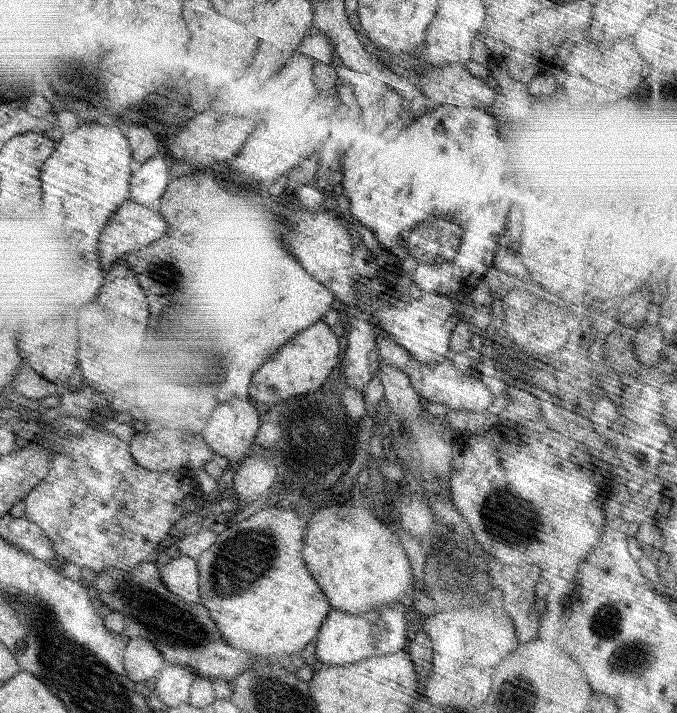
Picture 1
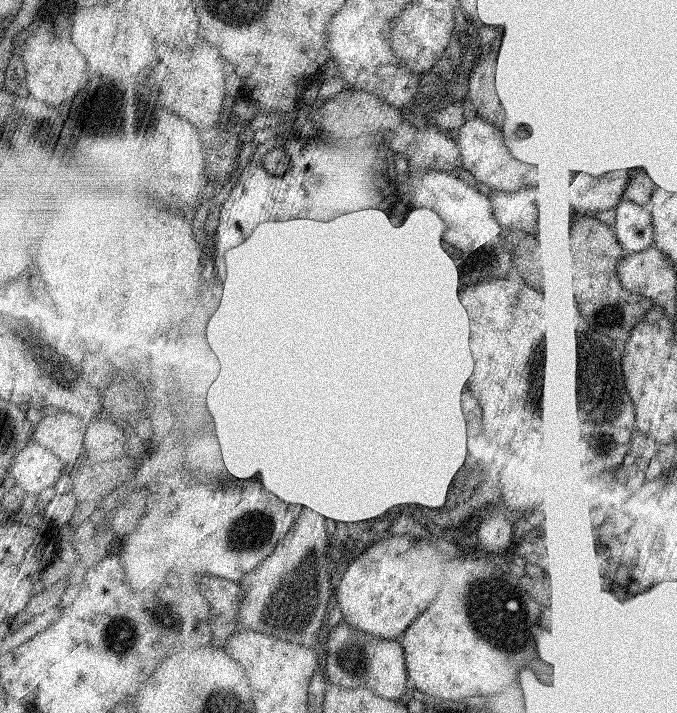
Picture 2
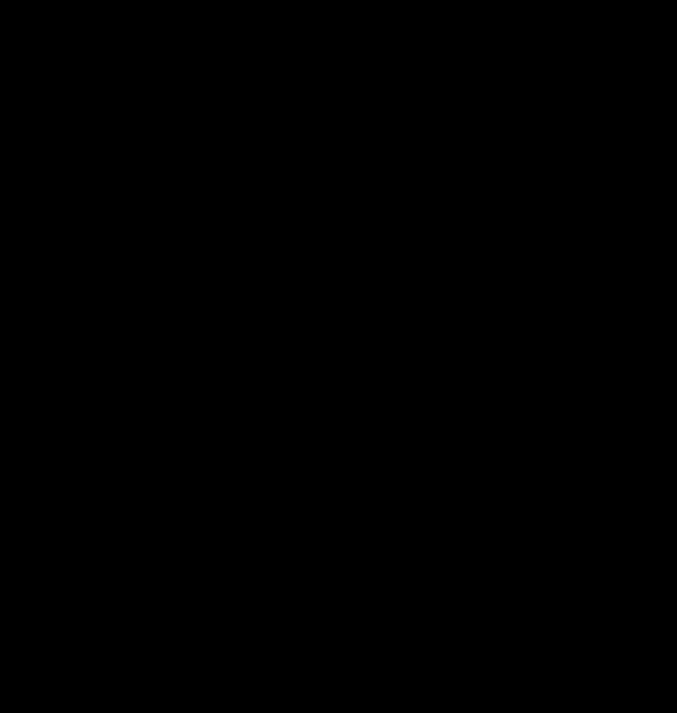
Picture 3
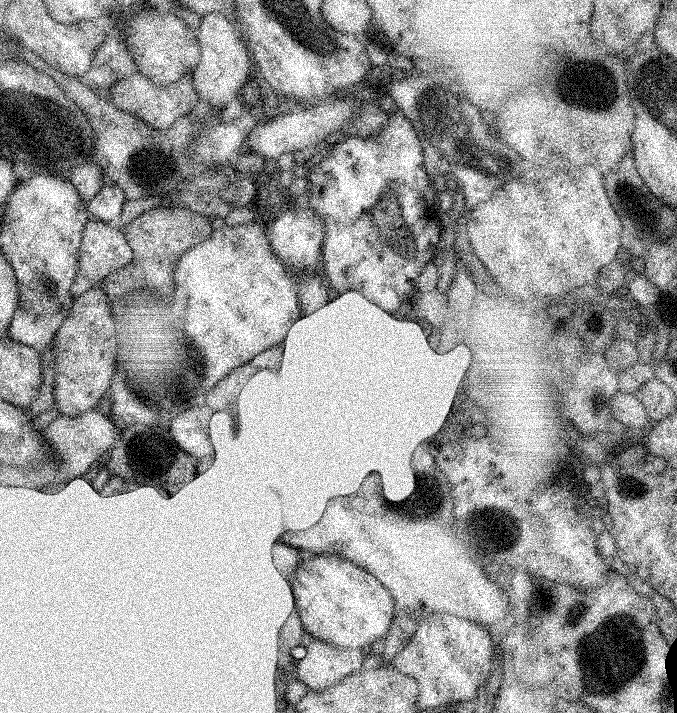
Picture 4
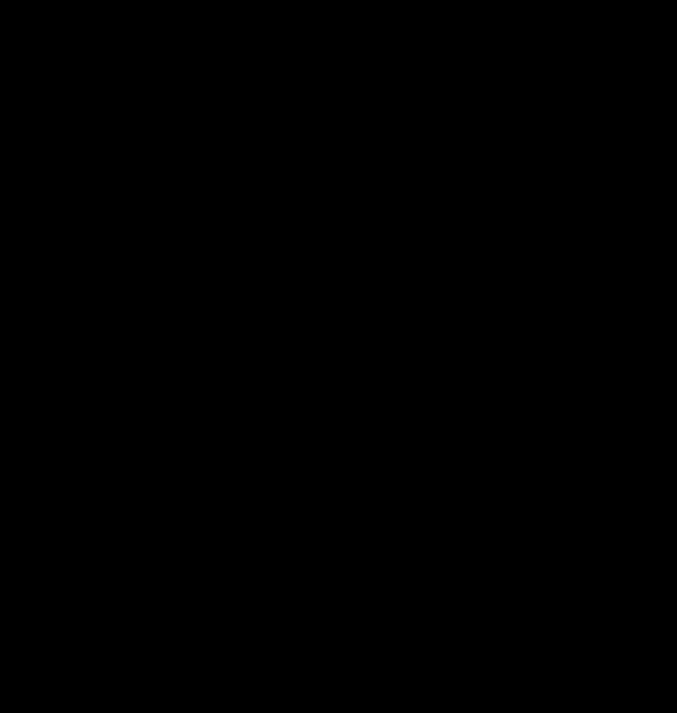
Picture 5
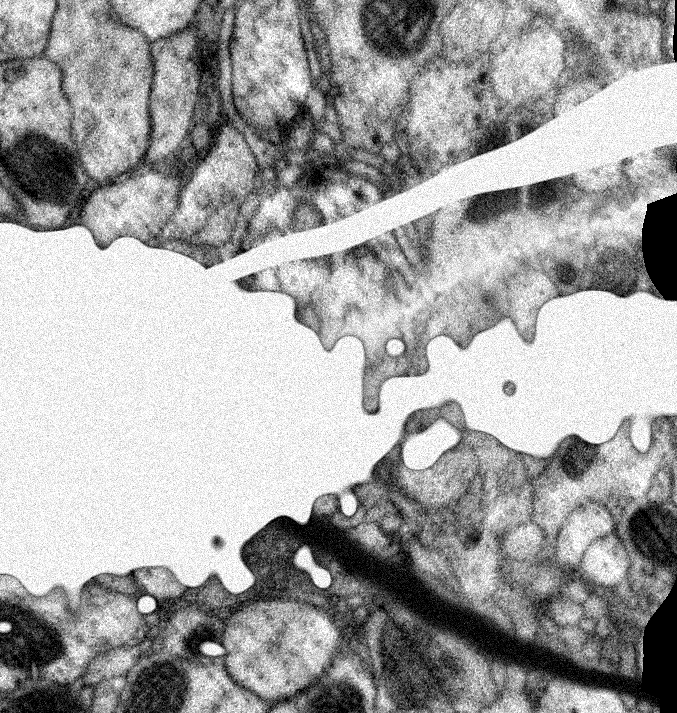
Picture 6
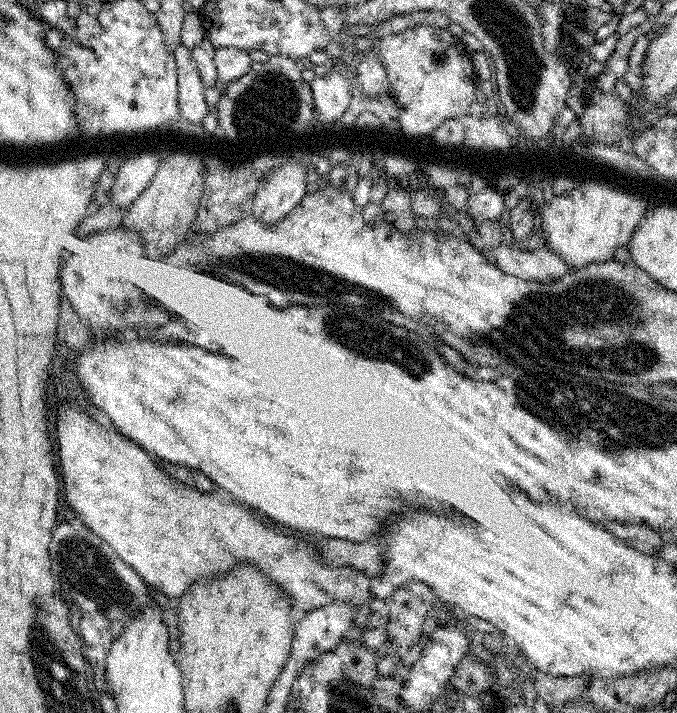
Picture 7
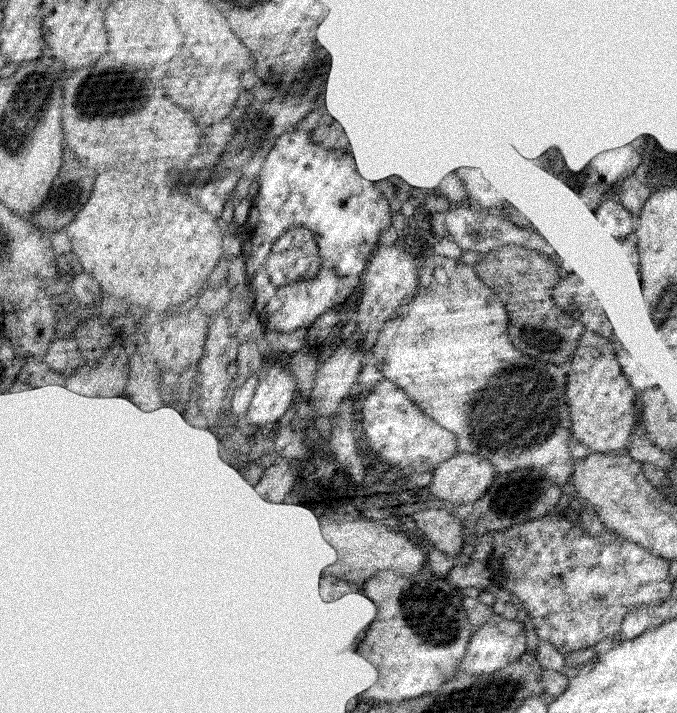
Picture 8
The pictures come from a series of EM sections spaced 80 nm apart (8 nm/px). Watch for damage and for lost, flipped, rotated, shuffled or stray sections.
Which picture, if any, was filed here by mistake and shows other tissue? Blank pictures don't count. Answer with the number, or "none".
7

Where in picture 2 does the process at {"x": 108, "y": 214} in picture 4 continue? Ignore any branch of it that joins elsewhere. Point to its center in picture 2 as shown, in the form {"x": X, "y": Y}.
{"x": 633, "y": 223}

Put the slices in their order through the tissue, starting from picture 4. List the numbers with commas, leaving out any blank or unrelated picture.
4, 8, 1, 2, 6

